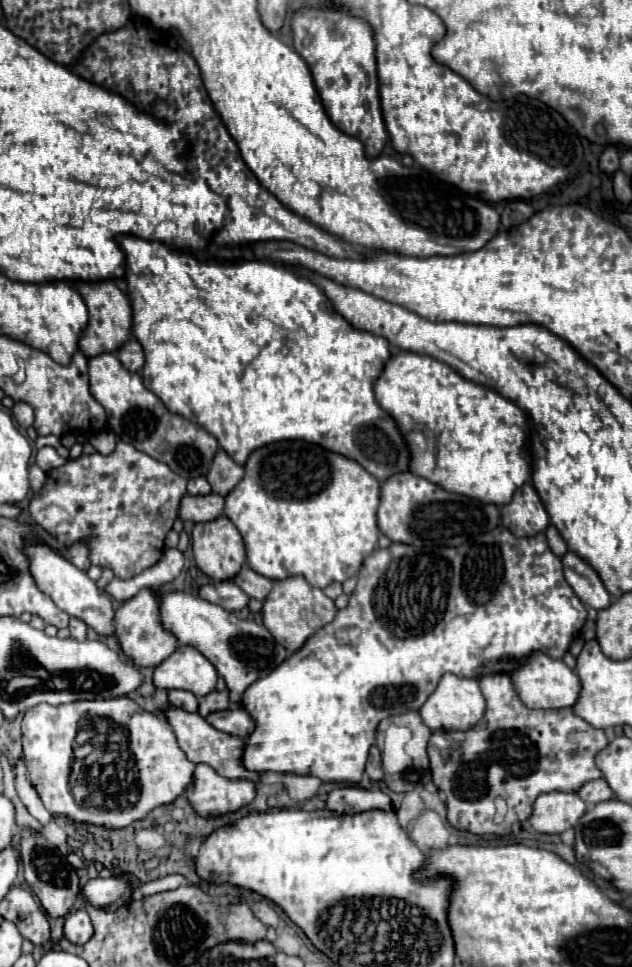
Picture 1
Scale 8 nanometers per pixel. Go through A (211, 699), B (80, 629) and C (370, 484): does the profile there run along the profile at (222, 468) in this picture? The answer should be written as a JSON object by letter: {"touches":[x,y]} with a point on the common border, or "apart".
{"A":"apart","B":"apart","C":{"touches":[239,481]}}

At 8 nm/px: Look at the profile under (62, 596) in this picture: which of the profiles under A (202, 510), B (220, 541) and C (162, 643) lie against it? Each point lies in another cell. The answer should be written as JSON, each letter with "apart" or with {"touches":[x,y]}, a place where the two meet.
{"A":"apart","B":"apart","C":{"touches":[114,622]}}

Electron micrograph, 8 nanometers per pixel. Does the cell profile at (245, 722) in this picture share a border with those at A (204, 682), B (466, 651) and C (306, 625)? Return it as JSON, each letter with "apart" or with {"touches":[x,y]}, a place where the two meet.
{"A":"apart","B":{"touches":[251,717]},"C":"apart"}

